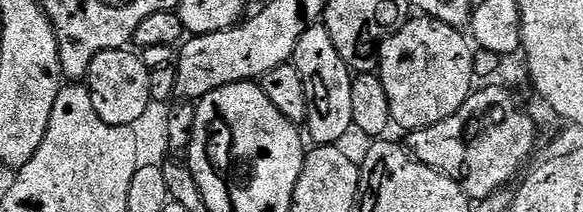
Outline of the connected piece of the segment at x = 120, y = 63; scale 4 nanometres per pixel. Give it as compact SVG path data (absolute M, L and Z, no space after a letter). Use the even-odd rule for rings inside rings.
M110 49L106 53L98 53L98 57L90 61L86 86L90 101L94 101L94 113L98 113L106 125L132 127L147 113L148 107L153 106L150 97L150 68L132 49Z

